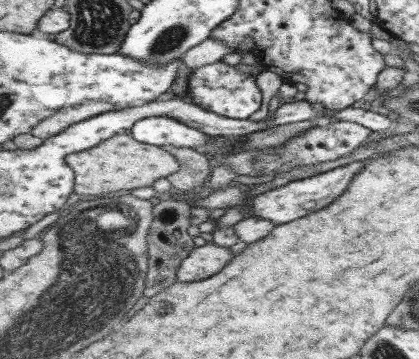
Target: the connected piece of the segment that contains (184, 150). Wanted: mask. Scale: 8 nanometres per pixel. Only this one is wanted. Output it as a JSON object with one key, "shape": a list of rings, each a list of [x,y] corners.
{"shape":[[[168,146],[166,148],[180,163],[180,169],[167,177],[177,191],[188,192],[194,187],[204,185],[204,181],[212,173],[212,169],[208,166],[209,153],[182,146]]]}

